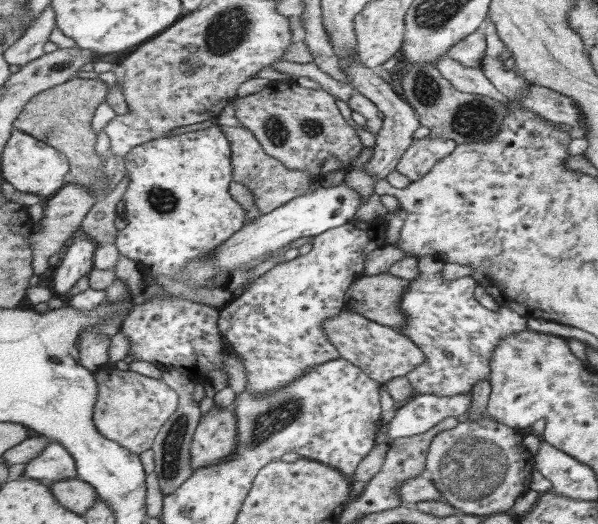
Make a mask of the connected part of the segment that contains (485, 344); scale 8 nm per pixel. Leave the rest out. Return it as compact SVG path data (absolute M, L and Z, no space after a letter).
M434 256L419 257L420 272L422 275L415 281L410 281L410 287L402 301L400 308L408 318L408 325L400 332L412 338L416 345L424 350L428 361L414 371L408 373L408 379L415 385L415 394L410 401L420 394L436 394L442 397L450 397L458 394L474 393L475 385L482 380L492 379L492 356L496 348L500 347L500 341L508 339L514 332L524 331L527 328L527 318L508 307L499 307L498 311L490 311L474 299L474 289L480 285L470 275L460 279L444 279L446 263Z

